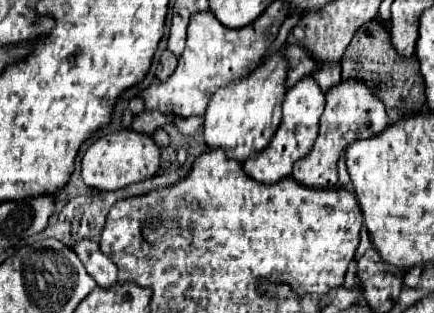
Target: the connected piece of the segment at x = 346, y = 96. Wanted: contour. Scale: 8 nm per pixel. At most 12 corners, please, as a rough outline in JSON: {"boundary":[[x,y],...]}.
{"boundary":[[361,80],[327,92],[313,150],[295,162],[307,188],[337,186],[347,144],[377,136],[387,120]]}

